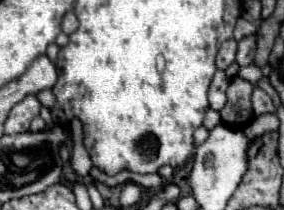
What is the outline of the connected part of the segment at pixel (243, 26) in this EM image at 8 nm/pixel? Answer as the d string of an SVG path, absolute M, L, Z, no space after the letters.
M239 18L239 20L237 20L237 26L235 26L235 40L241 40L241 38L245 38L247 34L255 34L255 32L257 32L257 26L255 26L255 24L247 22L245 18Z

